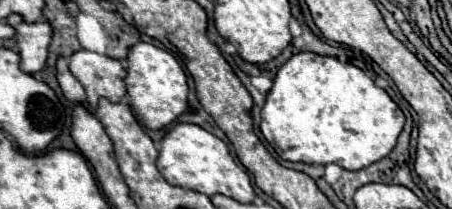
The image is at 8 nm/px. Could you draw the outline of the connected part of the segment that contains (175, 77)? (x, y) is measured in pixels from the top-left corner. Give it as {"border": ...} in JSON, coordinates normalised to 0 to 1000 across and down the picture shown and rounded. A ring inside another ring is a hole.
{"border":[[[305,206],[296,234],[283,244],[283,359],[279,359],[279,426],[288,464],[288,512],[296,560],[323,617],[358,617],[385,589],[403,541],[416,531],[416,397],[412,349],[403,340],[398,301],[363,234]]]}

